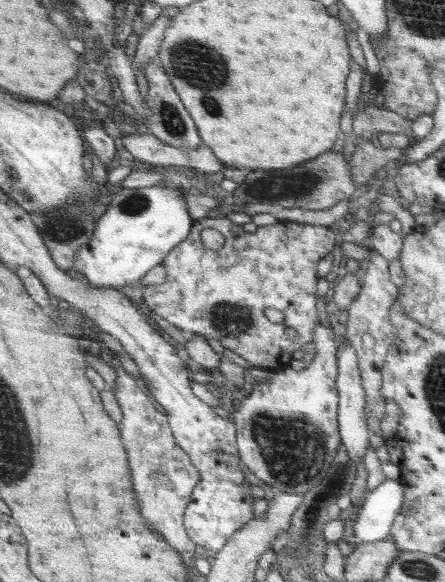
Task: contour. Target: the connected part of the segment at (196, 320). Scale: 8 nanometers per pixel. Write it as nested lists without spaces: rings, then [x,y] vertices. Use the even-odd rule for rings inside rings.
[[[225,216],[206,217],[195,222],[188,238],[172,249],[161,261],[165,269],[165,282],[144,286],[138,298],[147,310],[158,314],[183,331],[187,336],[199,333],[207,339],[213,338],[225,349],[232,350],[250,362],[253,367],[268,369],[273,373],[284,370],[291,362],[291,354],[303,344],[313,340],[313,328],[317,322],[315,308],[315,288],[317,288],[317,262],[335,248],[335,234],[327,226],[299,224],[297,222],[279,221],[270,226],[257,228],[257,232],[245,232],[243,226],[234,224]],[[205,229],[217,230],[223,235],[225,244],[220,250],[204,248],[201,232]],[[265,308],[275,308],[285,314],[281,324],[271,324],[265,318]],[[285,328],[293,328],[297,336],[293,339],[285,334]]]

